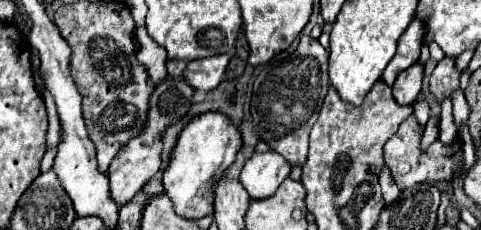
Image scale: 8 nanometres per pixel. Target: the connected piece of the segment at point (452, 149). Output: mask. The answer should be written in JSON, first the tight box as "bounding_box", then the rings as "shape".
{"bounding_box":[384,115,464,189],"shape":[[[410,115],[384,145],[384,161],[388,163],[394,183],[400,189],[408,189],[418,183],[432,183],[432,185],[450,183],[454,179],[454,175],[464,169],[462,143],[458,137],[448,145],[444,145],[440,139],[436,139],[432,145],[428,145],[428,149],[422,149],[422,133],[424,133],[424,127],[416,121],[414,115]]]}

